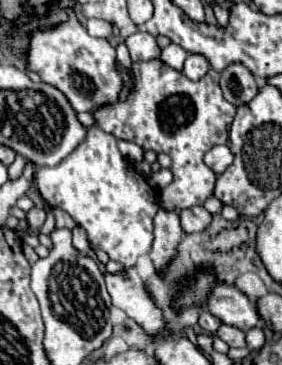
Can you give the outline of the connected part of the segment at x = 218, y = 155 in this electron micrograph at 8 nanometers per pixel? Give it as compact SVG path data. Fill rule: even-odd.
M213 146L213 148L205 154L205 164L207 164L215 174L221 174L231 162L233 162L233 154L231 154L229 146Z

